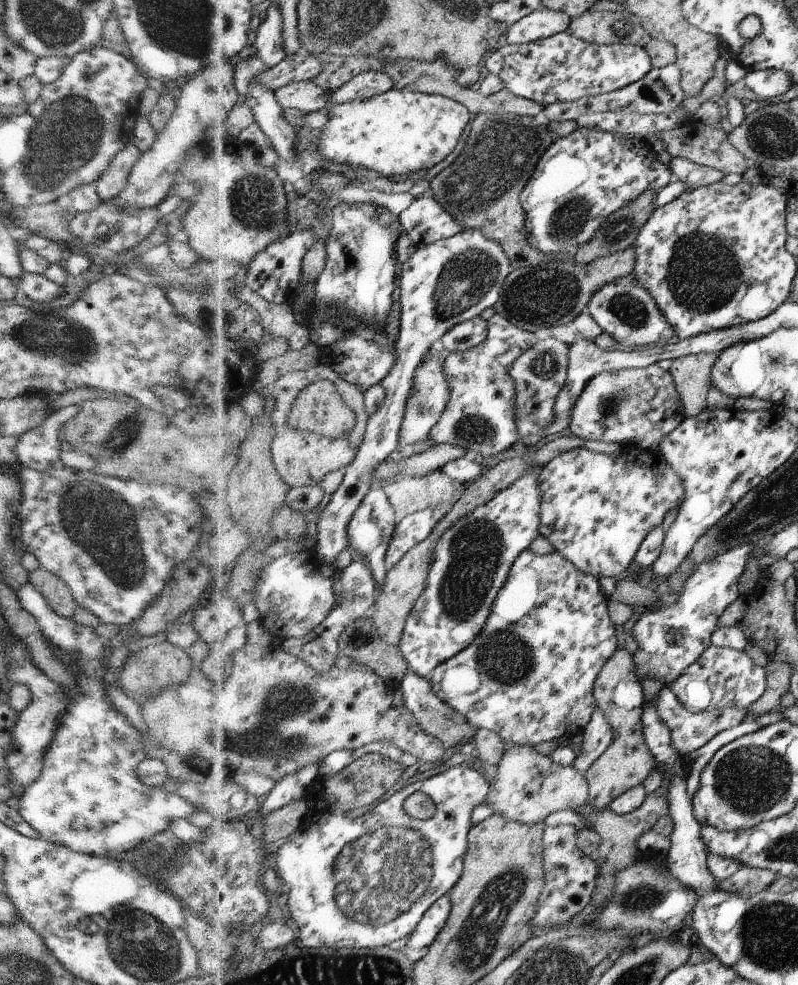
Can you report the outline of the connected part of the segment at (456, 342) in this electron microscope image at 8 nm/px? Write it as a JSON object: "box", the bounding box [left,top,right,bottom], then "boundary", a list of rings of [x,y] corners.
{"box":[442,315,488,356],"boundary":[[[480,315],[455,326],[446,336],[442,338],[449,353],[457,356],[466,349],[480,345],[488,336],[488,322]]]}

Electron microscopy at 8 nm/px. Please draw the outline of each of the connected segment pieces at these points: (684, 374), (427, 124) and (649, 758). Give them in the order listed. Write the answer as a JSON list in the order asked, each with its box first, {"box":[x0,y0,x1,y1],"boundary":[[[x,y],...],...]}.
[{"box":[669,353,716,416],"boundary":[[[700,353],[672,360],[669,371],[681,393],[686,416],[696,416],[706,408],[711,370],[716,360],[716,353]]]},{"box":[316,87,470,177],"boundary":[[[394,87],[387,93],[373,96],[371,99],[357,99],[353,103],[334,105],[331,100],[328,106],[332,115],[331,120],[318,132],[316,145],[317,153],[322,153],[324,159],[340,160],[345,170],[350,168],[356,176],[358,170],[363,168],[374,169],[388,176],[406,177],[440,164],[444,158],[448,158],[462,140],[462,130],[470,120],[468,108],[462,106],[462,102],[447,97],[400,89]]]},{"box":[585,649,657,811],"boundary":[[[618,649],[601,670],[595,687],[597,708],[602,711],[610,723],[613,739],[610,746],[595,760],[587,770],[585,777],[589,784],[588,804],[596,811],[606,811],[615,798],[634,787],[643,786],[644,780],[657,769],[657,761],[649,751],[644,737],[642,714],[644,693],[642,683],[637,677],[637,668],[633,655],[624,649]]]}]

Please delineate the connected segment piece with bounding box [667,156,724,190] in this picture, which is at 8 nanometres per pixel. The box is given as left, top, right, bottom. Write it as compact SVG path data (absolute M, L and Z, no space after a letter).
M672 156L672 161L667 166L671 170L672 178L680 179L685 184L685 190L708 186L724 178L722 171L693 163L687 158Z

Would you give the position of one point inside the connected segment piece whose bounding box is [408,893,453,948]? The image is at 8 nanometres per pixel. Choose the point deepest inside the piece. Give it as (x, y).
(434, 921)

